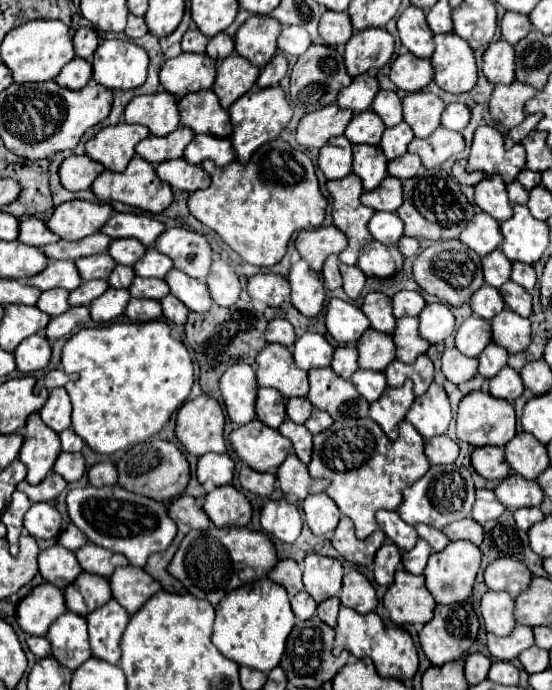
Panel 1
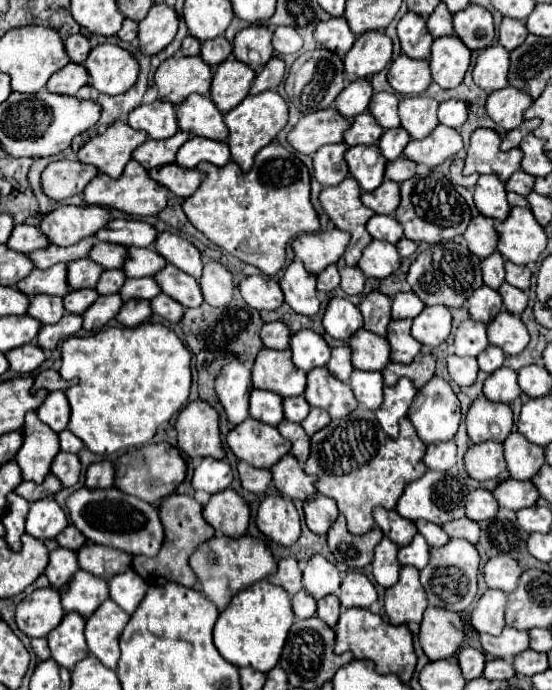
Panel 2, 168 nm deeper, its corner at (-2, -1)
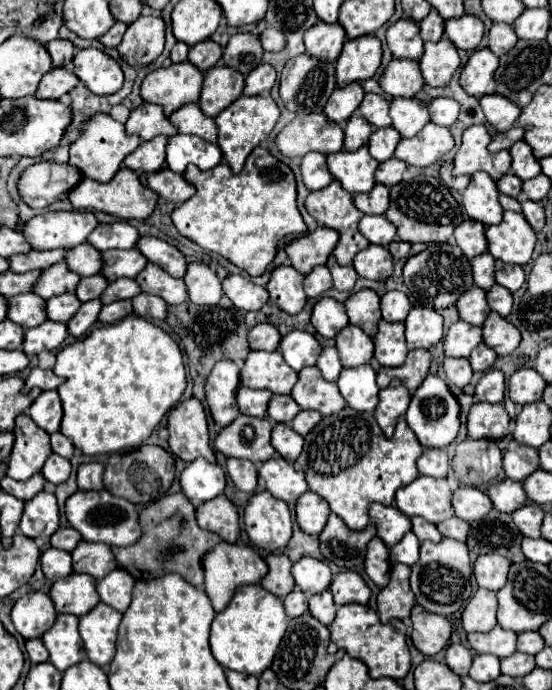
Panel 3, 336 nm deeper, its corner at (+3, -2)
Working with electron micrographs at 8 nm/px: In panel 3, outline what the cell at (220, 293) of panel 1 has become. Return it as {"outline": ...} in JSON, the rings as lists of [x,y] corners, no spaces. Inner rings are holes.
{"outline":[[[190,263],[184,275],[184,283],[188,289],[188,299],[196,305],[212,305],[222,297],[222,285],[216,273],[204,263]]]}

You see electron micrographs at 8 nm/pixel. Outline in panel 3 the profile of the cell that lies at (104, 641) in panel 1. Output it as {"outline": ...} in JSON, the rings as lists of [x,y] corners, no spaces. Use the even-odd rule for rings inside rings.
{"outline":[[[98,603],[88,615],[80,617],[80,635],[84,641],[86,655],[98,667],[106,667],[116,651],[116,633],[122,613]]]}

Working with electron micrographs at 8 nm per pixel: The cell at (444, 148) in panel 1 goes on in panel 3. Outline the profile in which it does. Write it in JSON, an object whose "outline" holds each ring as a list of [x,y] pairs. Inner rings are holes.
{"outline":[[[428,123],[420,131],[420,135],[414,135],[412,139],[402,139],[394,157],[414,167],[428,167],[436,163],[440,155],[446,155],[452,147],[454,147],[454,139],[448,127]]]}

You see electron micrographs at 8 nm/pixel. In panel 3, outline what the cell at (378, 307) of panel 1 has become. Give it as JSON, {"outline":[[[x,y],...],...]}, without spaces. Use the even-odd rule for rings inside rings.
{"outline":[[[362,289],[358,293],[352,293],[346,301],[346,313],[350,317],[350,323],[360,327],[366,335],[374,337],[378,331],[378,323],[382,319],[380,315],[380,297],[372,289]]]}

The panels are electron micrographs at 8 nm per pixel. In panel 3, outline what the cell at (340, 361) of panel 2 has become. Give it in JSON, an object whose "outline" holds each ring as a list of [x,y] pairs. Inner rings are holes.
{"outline":[[[324,347],[322,353],[320,353],[320,359],[318,359],[316,367],[320,369],[320,373],[322,373],[322,377],[326,381],[336,381],[336,375],[342,369],[342,363],[340,363],[336,347]]]}

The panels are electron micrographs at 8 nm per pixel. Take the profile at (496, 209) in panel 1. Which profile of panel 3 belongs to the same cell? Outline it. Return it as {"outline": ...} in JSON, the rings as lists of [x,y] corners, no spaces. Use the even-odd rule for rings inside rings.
{"outline":[[[480,171],[472,175],[470,185],[462,193],[462,205],[470,219],[480,221],[484,225],[494,225],[500,223],[504,211],[498,203],[498,195],[500,193],[490,175]]]}

